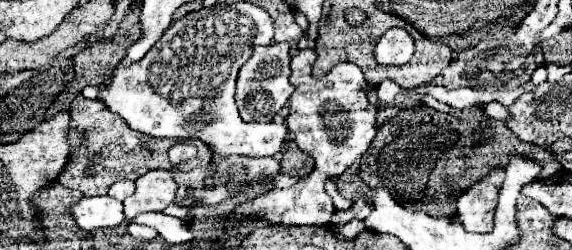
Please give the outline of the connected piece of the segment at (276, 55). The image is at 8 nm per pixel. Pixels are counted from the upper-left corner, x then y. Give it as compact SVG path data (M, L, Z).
M289 41L257 47L253 49L251 59L241 67L237 77L235 101L245 121L271 121L279 113L279 109L289 101L291 93L295 91L295 87L289 83L289 73L291 73L289 49L291 49Z

